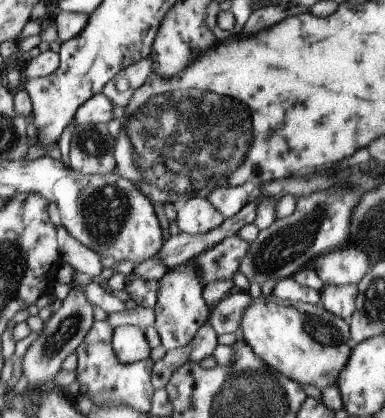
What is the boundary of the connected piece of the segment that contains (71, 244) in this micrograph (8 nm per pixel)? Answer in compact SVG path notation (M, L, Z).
M62 226L56 228L62 263L71 264L76 273L88 274L92 279L101 276L102 258L94 250L83 246Z

